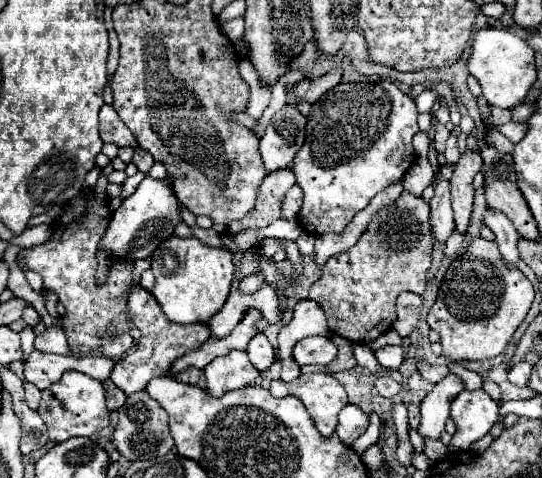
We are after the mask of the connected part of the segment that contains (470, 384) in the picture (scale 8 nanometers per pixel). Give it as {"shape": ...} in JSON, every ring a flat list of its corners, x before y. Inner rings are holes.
{"shape":[[451,363,451,365,449,365,449,369,451,369,451,373,455,373,455,375,463,381,463,385,465,385,465,389,467,389,467,391,483,389,483,379,481,379,481,375,479,375,479,373,469,371,469,369,463,369,459,363]]}

